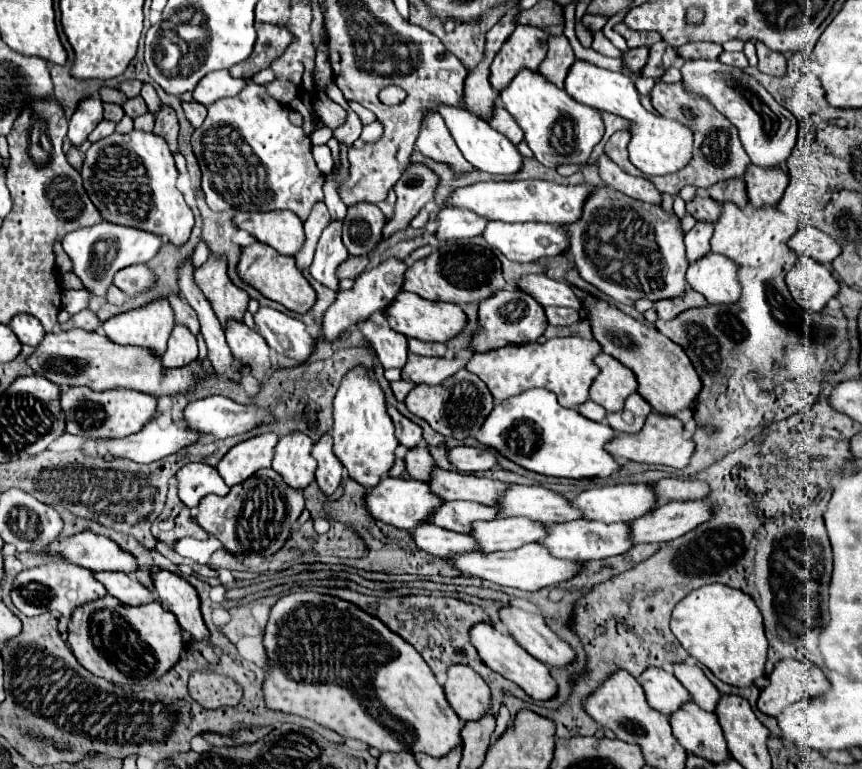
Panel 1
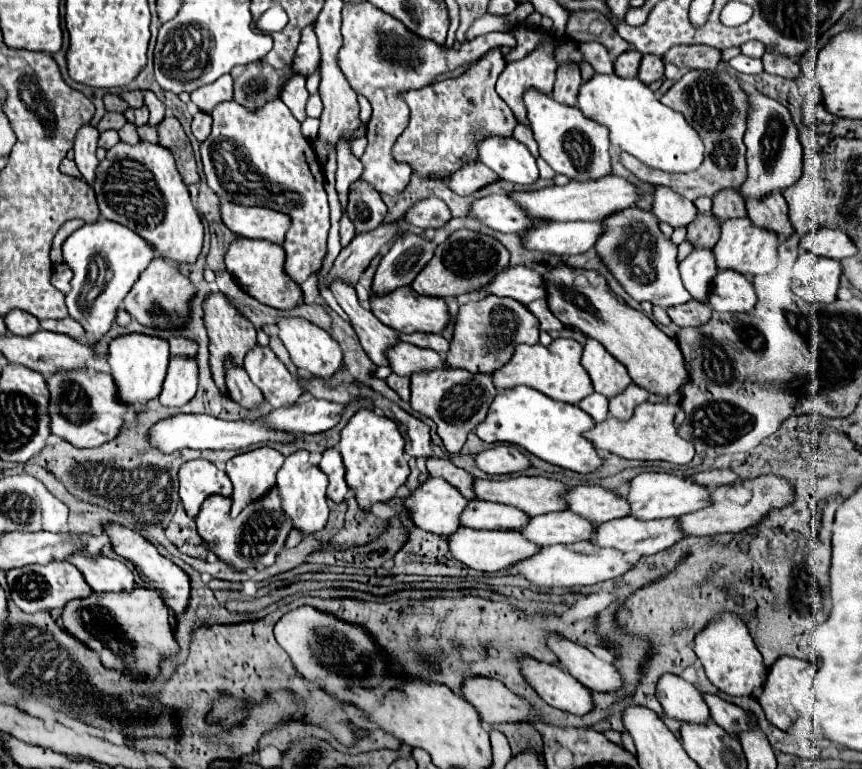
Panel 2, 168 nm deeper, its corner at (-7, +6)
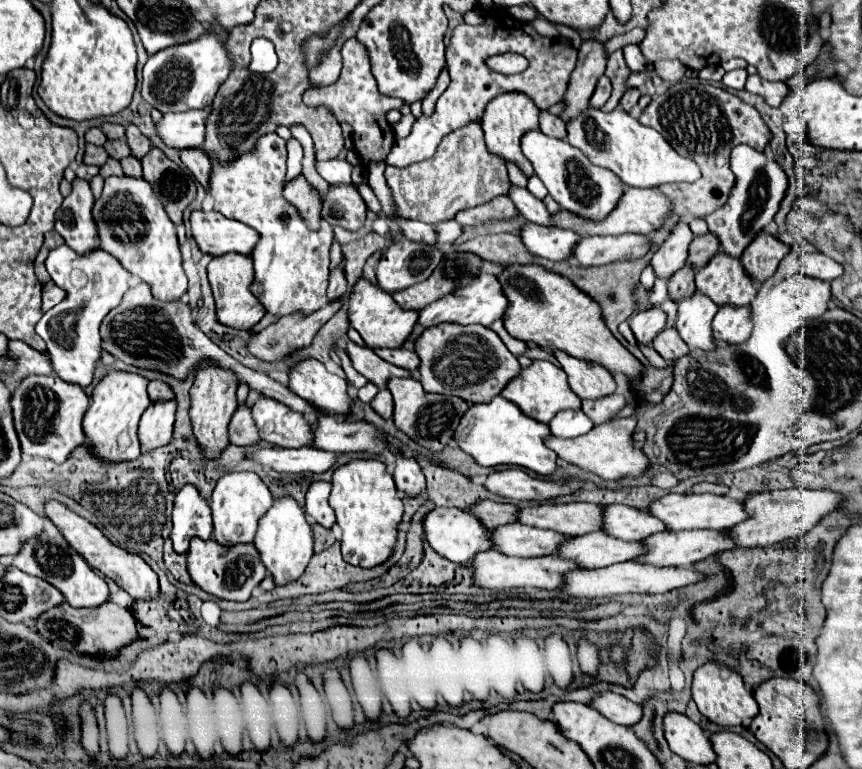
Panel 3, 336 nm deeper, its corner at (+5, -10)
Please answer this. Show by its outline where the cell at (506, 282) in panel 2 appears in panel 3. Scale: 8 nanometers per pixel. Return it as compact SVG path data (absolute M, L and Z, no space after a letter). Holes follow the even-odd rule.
M480 272L480 276L468 284L466 288L460 288L460 292L454 292L450 296L444 296L442 300L432 302L430 306L426 306L424 310L420 310L420 318L418 322L422 326L434 326L440 322L456 322L456 324L482 324L482 326L490 326L492 322L504 318L506 310L508 310L510 302L504 294L504 290L500 288L500 280L488 272Z

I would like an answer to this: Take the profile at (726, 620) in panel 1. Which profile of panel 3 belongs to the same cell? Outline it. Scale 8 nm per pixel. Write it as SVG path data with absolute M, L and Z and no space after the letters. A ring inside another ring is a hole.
M708 660L694 672L692 698L698 706L698 710L708 720L712 720L720 726L736 726L736 724L742 724L744 718L754 718L758 714L758 704L756 704L752 692L744 686L742 676L718 660Z

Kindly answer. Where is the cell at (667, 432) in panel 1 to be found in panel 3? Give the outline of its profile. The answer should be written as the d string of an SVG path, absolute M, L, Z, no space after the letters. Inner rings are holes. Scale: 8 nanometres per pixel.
M616 418L608 424L594 426L588 434L566 440L566 438L548 438L546 446L558 454L558 458L576 464L582 470L588 470L602 480L620 480L620 478L638 478L646 474L652 464L650 458L644 454L642 448L634 444L634 430L636 430L636 418Z

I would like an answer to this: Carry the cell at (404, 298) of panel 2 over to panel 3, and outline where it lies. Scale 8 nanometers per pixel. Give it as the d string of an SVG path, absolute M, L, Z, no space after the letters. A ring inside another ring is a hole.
M360 278L350 292L348 318L350 318L352 328L356 328L360 332L360 336L368 348L402 348L402 344L410 338L410 334L418 322L418 312L402 310L388 292L382 292L374 284L368 284L368 280Z

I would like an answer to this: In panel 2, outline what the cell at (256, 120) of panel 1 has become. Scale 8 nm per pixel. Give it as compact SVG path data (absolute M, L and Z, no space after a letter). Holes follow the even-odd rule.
M230 100L216 106L212 118L212 134L200 144L208 186L222 200L242 206L264 206L290 216L292 224L282 244L286 252L284 270L300 286L308 276L322 270L330 228L324 170L310 140L302 136L300 122L282 100L272 100L256 112L248 112Z

